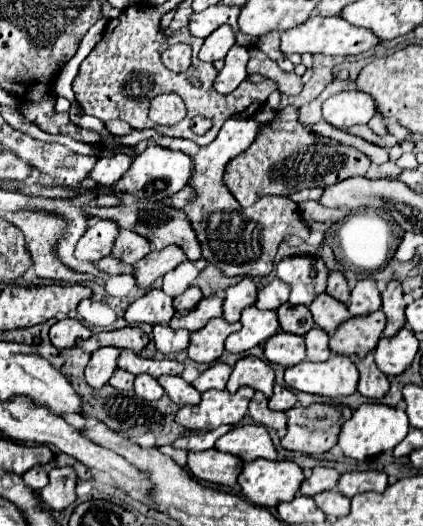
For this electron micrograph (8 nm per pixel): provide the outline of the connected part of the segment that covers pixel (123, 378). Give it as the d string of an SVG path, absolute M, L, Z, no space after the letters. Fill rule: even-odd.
M118 368L118 370L112 374L110 384L112 384L114 388L118 388L118 390L132 390L132 386L134 386L134 378L136 378L134 374L130 374L130 372Z

